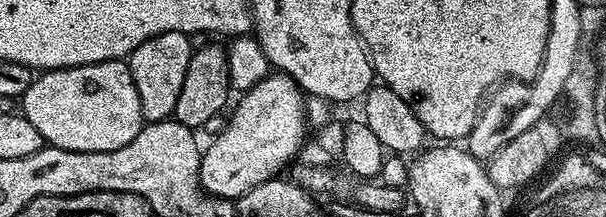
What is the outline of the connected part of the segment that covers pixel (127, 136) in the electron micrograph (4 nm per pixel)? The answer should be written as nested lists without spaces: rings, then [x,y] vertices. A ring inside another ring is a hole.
[[[121,59],[79,67],[61,67],[55,71],[35,74],[32,85],[28,85],[28,89],[22,94],[20,111],[39,131],[43,144],[80,153],[120,149],[120,145],[128,145],[128,141],[132,141],[132,137],[136,137],[136,133],[140,133],[144,126],[136,81],[132,81],[129,62]]]

